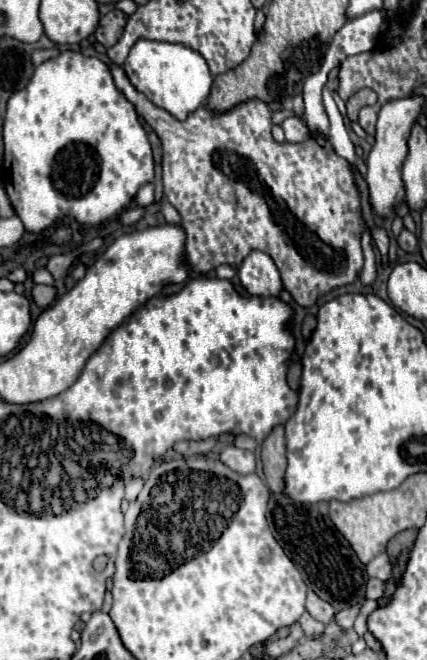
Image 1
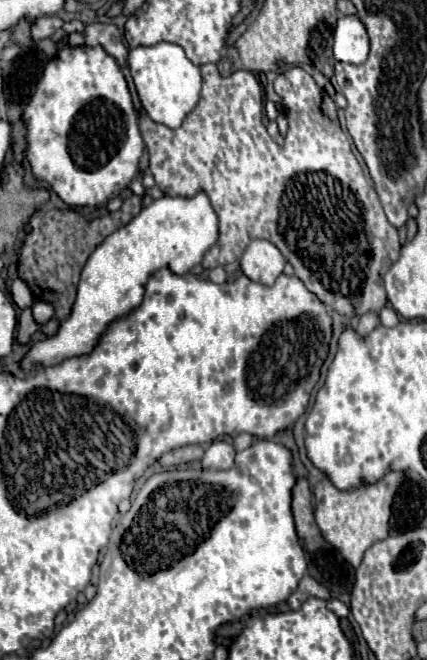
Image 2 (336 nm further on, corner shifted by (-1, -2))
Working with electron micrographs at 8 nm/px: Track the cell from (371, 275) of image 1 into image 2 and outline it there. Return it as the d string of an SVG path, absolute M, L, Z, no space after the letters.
M368 312L360 318L356 332L359 336L364 337L373 331L379 323L378 315L374 312Z

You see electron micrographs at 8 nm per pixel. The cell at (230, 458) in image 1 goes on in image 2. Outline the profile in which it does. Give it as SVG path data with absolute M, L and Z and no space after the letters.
M215 440L209 444L209 448L205 450L203 458L201 458L201 466L205 470L213 468L213 470L229 470L235 462L235 450L229 442L225 440Z

